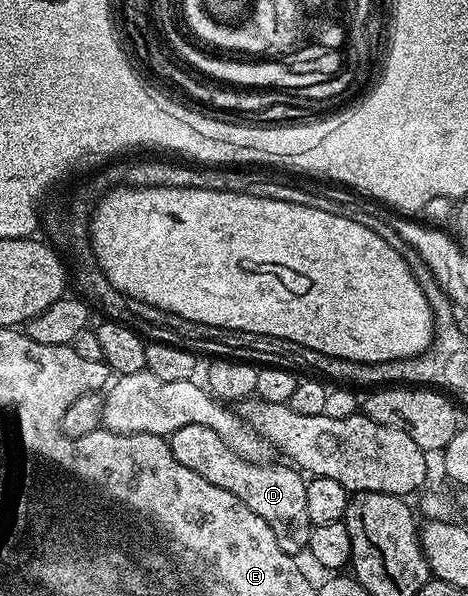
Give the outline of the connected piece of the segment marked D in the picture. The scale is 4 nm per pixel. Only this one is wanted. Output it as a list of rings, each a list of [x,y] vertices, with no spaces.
[[[201,424],[182,426],[174,430],[167,441],[174,458],[178,458],[182,466],[194,470],[194,474],[202,474],[206,482],[214,482],[214,486],[230,490],[230,494],[246,502],[246,506],[250,506],[250,510],[254,510],[258,518],[266,518],[286,552],[295,553],[296,548],[303,549],[307,545],[310,525],[306,514],[306,480],[295,467],[282,462],[264,464],[265,462],[247,460],[245,456],[239,456],[234,449],[226,446],[226,442],[222,442],[222,438],[218,438],[218,434],[210,430],[210,426]]]

